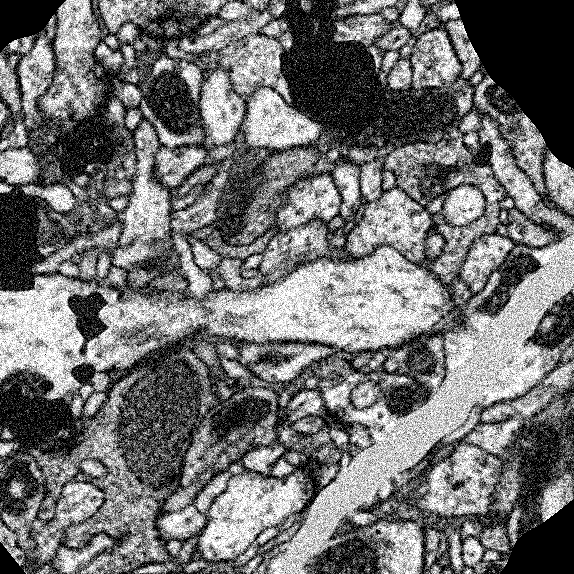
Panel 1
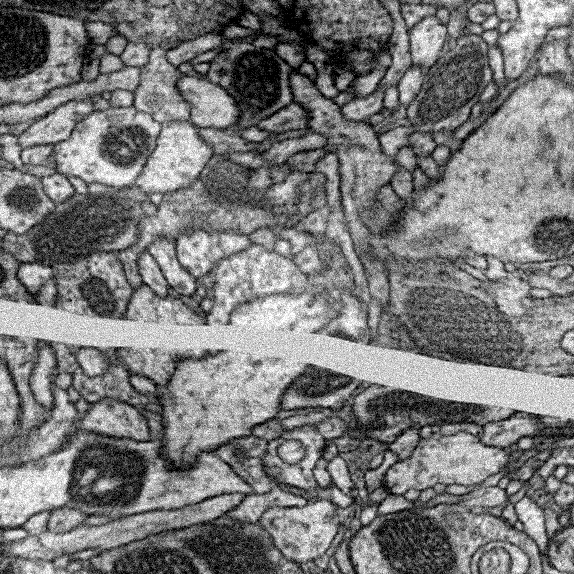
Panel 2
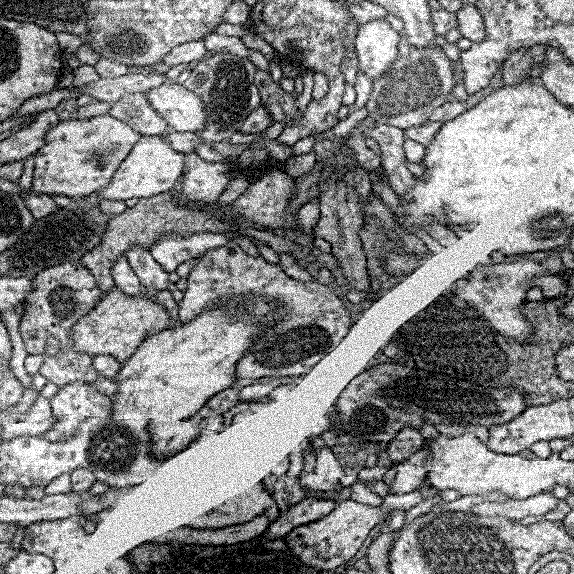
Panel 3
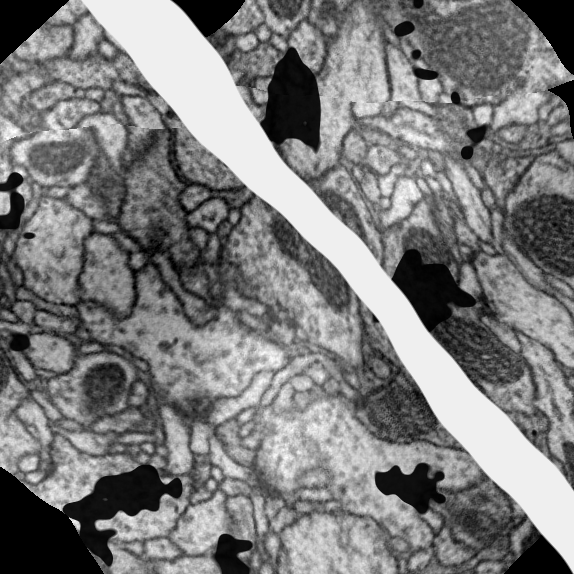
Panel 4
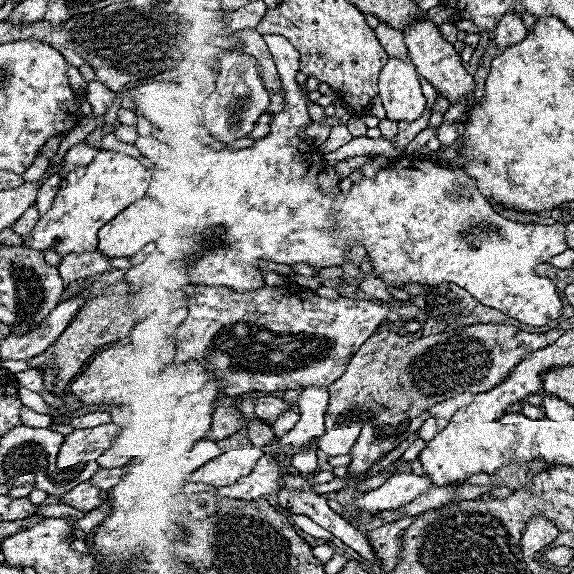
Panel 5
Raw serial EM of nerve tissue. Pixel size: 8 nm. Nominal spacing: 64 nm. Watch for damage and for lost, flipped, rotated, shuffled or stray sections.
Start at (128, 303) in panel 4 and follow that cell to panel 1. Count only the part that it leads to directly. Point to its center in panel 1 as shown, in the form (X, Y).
(271, 123)

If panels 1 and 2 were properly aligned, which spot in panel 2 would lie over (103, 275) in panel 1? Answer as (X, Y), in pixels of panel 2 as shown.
(411, 172)

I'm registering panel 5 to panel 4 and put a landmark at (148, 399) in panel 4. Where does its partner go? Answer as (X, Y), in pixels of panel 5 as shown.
(274, 131)

